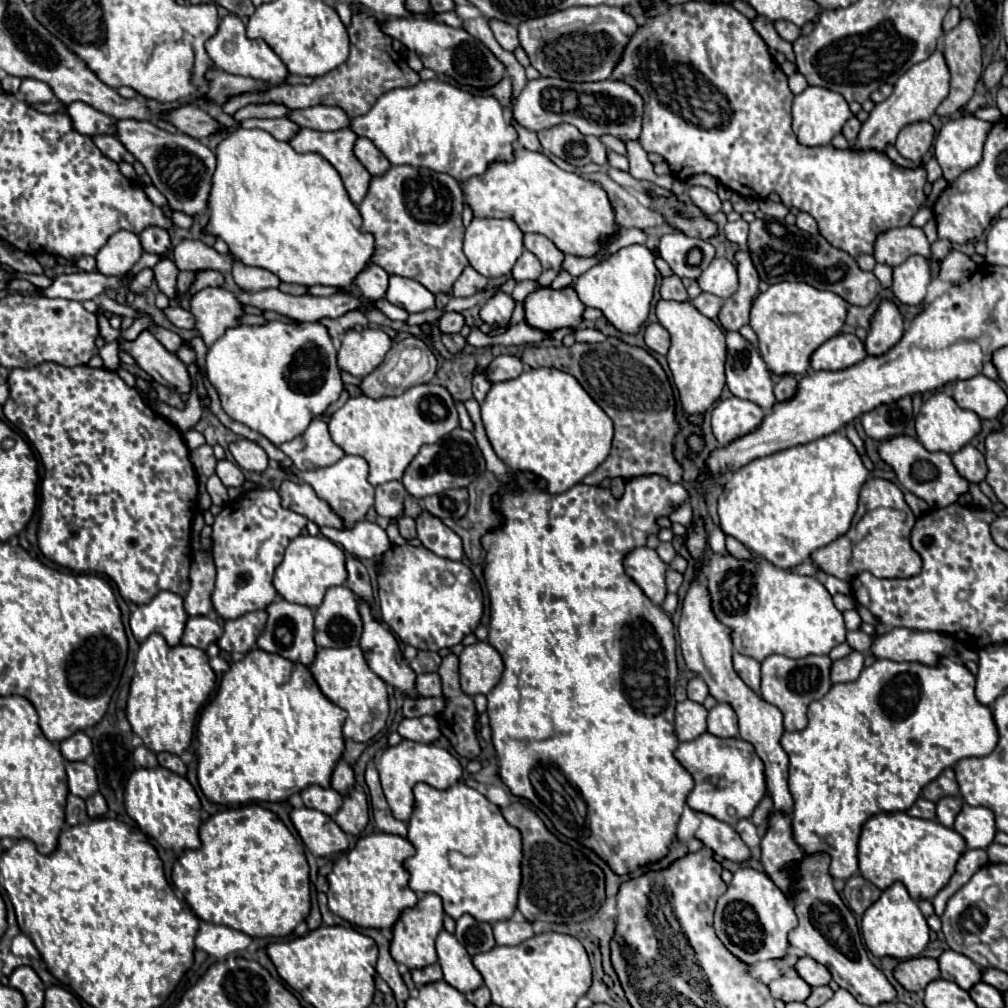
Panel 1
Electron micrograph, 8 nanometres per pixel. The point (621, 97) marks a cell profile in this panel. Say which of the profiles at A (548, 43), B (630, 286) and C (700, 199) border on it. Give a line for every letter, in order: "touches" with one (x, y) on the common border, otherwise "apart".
A: touches (574, 81)
B: apart
C: apart

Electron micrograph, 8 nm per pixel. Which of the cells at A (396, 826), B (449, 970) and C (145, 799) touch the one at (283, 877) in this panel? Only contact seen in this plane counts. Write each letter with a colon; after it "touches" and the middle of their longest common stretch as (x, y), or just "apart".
A: apart
B: apart
C: touches (199, 839)

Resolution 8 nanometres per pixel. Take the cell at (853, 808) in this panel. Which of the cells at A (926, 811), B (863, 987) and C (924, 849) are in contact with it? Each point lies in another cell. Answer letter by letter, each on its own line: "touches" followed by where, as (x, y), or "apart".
A: touches (913, 803)
B: touches (827, 854)
C: touches (861, 829)

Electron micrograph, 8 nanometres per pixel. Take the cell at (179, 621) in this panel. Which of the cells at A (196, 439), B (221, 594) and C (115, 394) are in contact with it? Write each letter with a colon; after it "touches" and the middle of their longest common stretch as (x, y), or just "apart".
A: apart
B: apart
C: touches (157, 593)

